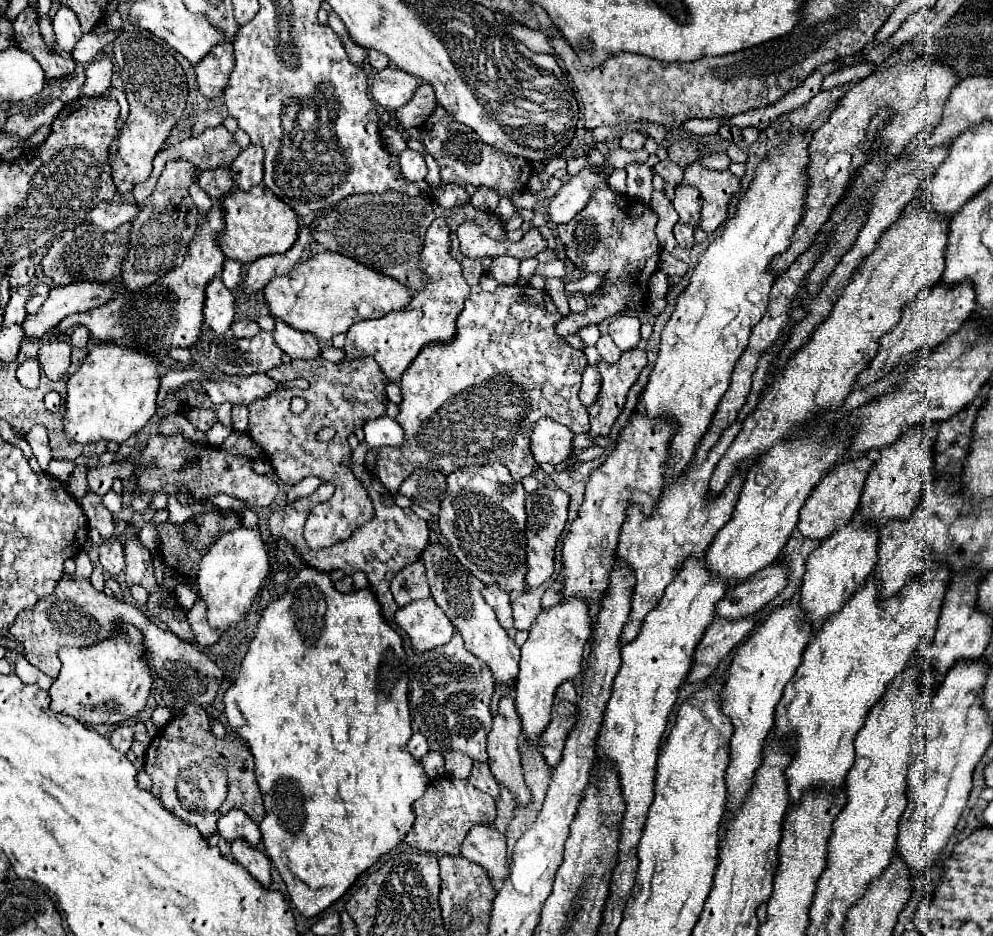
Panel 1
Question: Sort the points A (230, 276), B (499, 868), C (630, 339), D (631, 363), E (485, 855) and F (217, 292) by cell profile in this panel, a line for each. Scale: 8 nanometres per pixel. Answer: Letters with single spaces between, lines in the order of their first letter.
A
B E
C
D
F

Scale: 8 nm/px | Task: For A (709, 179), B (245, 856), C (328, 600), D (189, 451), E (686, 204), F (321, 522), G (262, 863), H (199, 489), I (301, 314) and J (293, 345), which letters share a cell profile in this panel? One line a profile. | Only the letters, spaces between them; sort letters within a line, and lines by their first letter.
A
B G
C
D H
E
F
I
J

